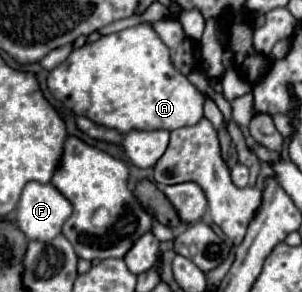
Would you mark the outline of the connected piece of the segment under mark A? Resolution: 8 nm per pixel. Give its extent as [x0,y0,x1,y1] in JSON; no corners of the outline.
[48,23,204,133]

